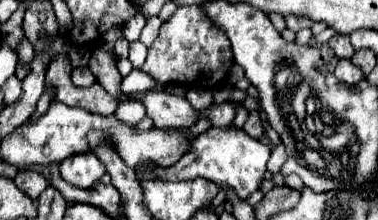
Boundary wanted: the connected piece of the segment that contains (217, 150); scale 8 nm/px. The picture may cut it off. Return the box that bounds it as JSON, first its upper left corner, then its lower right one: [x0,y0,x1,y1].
[137,125,271,201]

